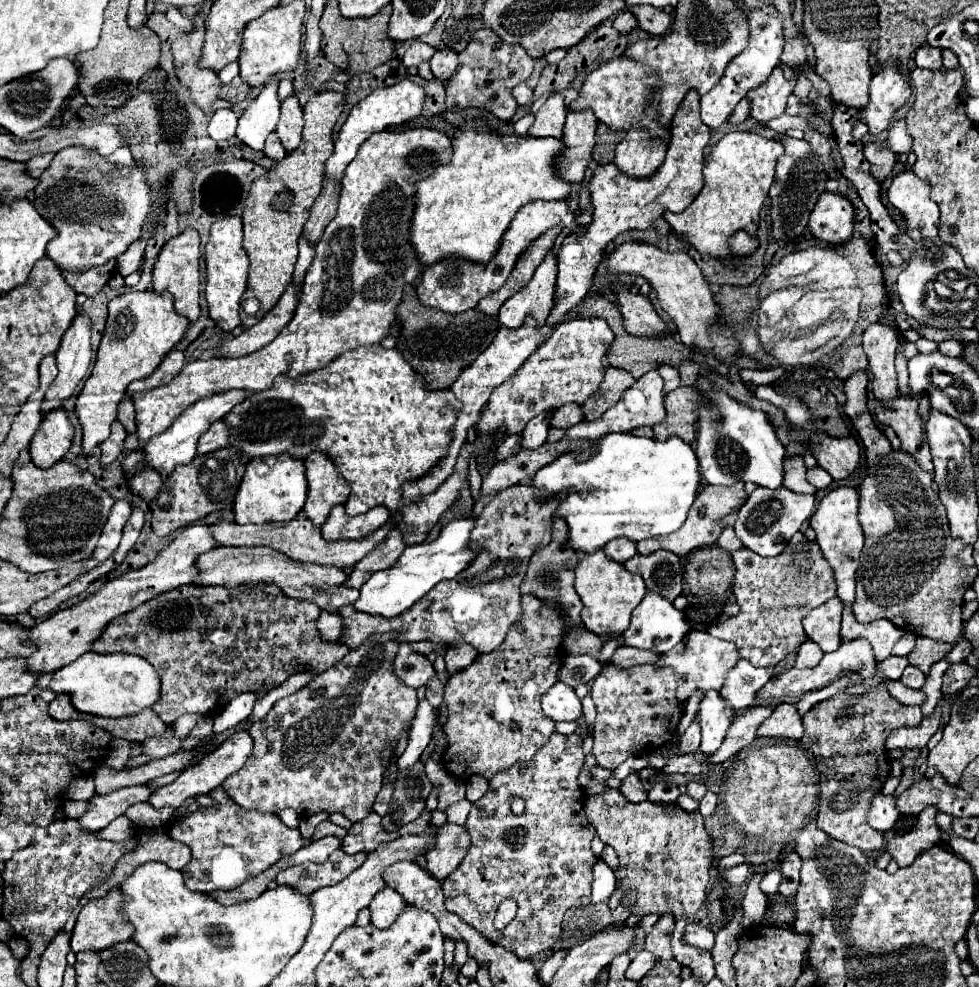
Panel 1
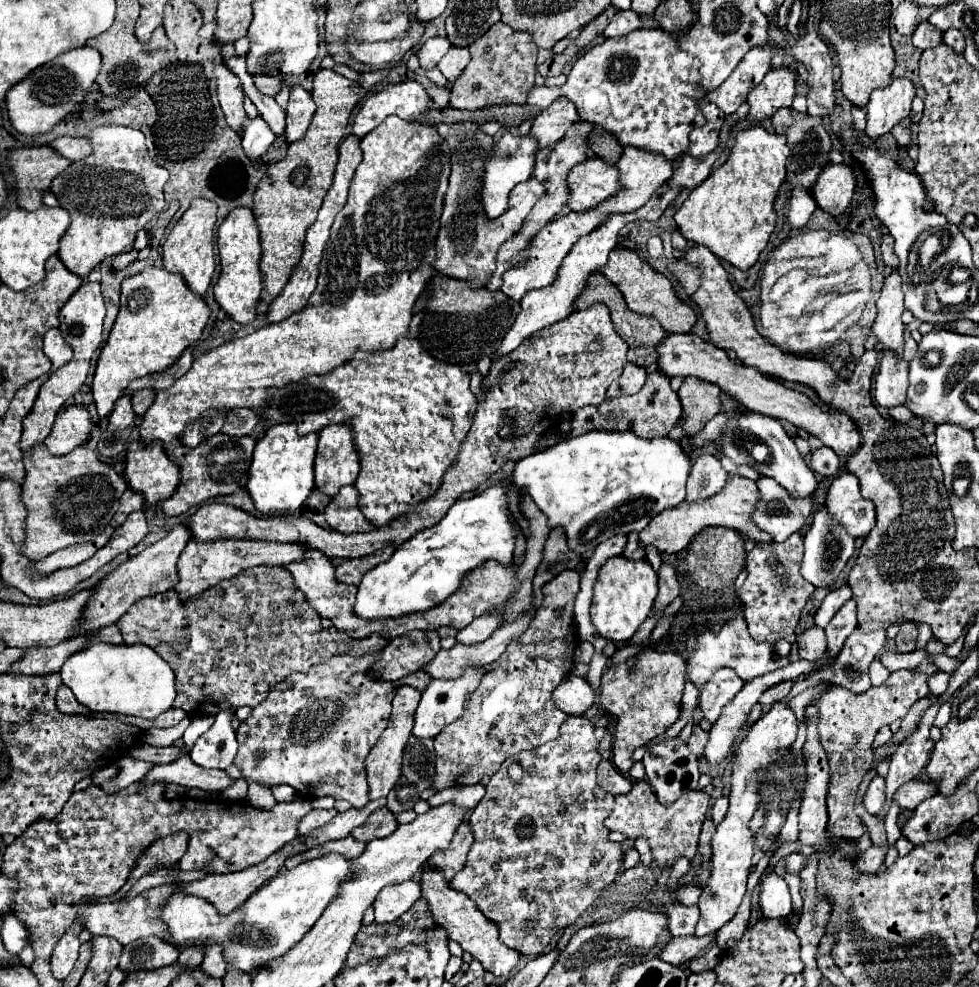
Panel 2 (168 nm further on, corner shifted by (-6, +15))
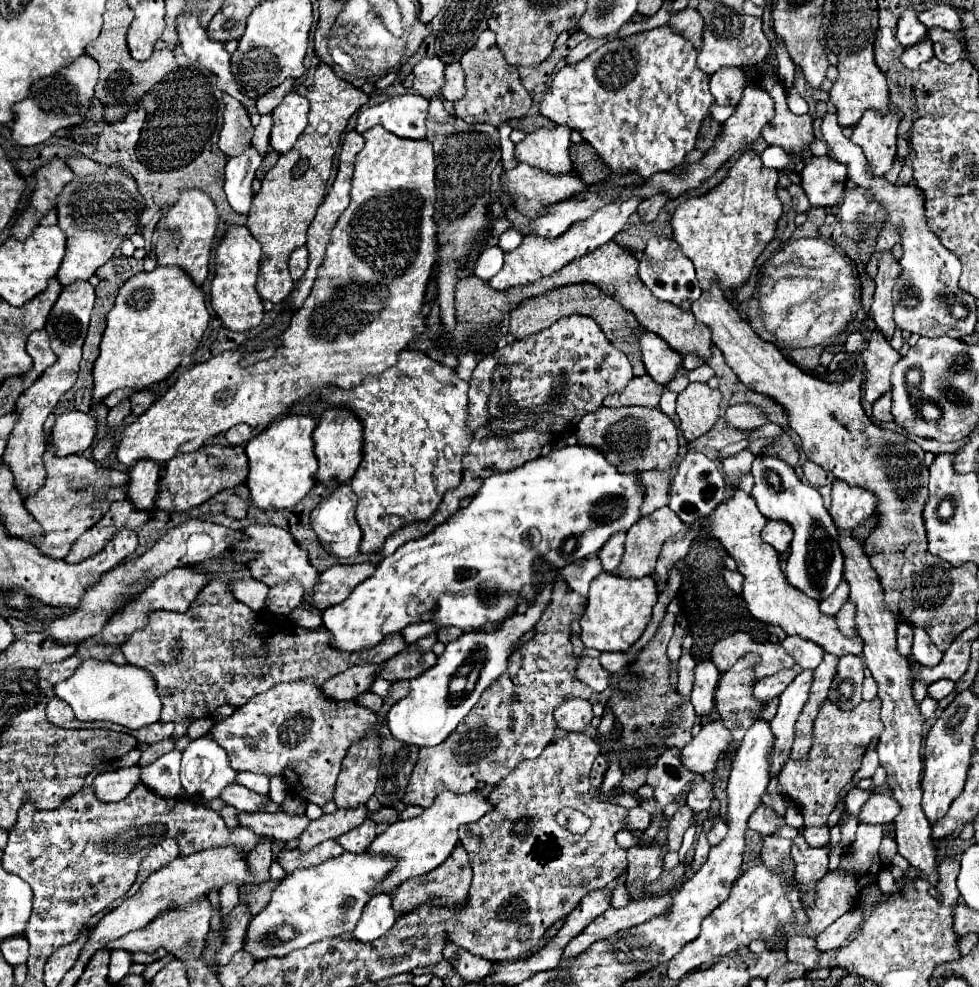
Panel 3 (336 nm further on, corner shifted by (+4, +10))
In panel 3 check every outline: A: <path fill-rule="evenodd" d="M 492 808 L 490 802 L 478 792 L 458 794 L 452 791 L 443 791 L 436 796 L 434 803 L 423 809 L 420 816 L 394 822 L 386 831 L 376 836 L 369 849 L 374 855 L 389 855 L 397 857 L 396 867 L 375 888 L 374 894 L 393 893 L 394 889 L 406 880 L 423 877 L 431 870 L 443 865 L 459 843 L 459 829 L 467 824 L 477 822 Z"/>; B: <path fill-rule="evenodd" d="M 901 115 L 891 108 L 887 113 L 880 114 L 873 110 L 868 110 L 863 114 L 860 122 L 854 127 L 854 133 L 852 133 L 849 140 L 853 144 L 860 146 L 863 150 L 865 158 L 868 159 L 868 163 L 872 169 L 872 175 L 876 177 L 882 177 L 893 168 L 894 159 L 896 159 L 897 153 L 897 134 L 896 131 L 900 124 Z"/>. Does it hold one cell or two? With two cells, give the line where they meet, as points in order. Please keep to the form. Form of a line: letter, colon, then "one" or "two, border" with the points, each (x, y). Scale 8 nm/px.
A: one
B: one

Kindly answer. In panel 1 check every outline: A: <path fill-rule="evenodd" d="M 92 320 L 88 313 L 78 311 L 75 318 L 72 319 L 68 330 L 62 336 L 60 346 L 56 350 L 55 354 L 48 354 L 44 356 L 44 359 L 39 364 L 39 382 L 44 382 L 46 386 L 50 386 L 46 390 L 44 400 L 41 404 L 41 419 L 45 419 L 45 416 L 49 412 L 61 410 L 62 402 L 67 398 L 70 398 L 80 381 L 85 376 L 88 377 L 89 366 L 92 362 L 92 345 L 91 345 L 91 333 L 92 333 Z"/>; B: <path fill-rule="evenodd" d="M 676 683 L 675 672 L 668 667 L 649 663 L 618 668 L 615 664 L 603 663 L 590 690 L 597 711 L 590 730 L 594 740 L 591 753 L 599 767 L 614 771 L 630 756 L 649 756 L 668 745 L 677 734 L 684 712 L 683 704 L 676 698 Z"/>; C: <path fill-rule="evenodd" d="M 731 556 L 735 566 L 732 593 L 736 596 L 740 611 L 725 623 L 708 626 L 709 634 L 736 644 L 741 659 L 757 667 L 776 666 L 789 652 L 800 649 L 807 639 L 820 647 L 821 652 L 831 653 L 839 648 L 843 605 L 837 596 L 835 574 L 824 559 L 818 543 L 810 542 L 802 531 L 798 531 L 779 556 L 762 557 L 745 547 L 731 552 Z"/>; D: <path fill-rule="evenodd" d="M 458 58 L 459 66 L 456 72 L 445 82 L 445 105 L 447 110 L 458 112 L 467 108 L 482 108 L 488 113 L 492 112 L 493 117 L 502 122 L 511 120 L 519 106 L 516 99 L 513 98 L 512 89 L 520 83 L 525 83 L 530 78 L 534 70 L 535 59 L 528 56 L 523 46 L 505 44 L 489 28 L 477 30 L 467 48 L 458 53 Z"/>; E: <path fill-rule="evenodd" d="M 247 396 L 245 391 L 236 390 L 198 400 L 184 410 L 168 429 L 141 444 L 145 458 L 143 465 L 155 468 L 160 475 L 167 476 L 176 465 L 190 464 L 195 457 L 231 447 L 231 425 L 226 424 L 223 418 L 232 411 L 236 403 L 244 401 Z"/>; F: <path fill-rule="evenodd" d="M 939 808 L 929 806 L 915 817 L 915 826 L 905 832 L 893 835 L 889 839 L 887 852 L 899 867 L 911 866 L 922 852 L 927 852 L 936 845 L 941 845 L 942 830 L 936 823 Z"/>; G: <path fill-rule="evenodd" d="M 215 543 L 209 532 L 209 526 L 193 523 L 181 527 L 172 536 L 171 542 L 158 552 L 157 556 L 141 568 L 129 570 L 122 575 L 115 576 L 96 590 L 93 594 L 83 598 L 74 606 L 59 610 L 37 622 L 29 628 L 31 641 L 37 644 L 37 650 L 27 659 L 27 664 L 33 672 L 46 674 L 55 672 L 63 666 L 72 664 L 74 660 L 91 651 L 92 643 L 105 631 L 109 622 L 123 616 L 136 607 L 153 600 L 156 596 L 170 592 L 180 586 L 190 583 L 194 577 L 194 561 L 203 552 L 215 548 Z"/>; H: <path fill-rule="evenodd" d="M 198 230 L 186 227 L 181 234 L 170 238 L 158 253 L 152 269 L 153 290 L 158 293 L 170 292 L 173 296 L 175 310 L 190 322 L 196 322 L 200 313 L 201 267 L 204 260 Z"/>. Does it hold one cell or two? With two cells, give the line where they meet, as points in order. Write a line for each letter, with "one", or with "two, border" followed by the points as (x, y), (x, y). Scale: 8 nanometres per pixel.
A: two, border (55, 354), (55, 363), (58, 370), (50, 385)
B: one
C: two, border (836, 596), (833, 595), (826, 599), (803, 618), (802, 629), (807, 638)
D: one
E: two, border (222, 419), (214, 422), (199, 438), (196, 448), (197, 456)
F: one
G: one
H: one

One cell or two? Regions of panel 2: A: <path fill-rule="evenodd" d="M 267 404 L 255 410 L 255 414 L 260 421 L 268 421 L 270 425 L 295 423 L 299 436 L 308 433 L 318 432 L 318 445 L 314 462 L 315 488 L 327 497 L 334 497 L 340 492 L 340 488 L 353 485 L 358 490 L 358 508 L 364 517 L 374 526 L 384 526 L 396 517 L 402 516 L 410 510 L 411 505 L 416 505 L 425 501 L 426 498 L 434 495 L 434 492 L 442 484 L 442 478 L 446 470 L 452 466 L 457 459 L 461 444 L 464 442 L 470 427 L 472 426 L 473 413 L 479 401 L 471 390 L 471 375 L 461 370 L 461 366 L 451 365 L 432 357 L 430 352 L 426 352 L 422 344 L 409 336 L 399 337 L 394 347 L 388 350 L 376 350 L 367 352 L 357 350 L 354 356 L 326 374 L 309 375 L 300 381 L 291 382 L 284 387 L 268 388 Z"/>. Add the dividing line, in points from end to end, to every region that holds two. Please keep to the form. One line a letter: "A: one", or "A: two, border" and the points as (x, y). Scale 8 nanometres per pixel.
A: two, border (318, 432), (332, 423), (344, 423), (349, 427), (359, 462), (359, 472), (354, 485)

